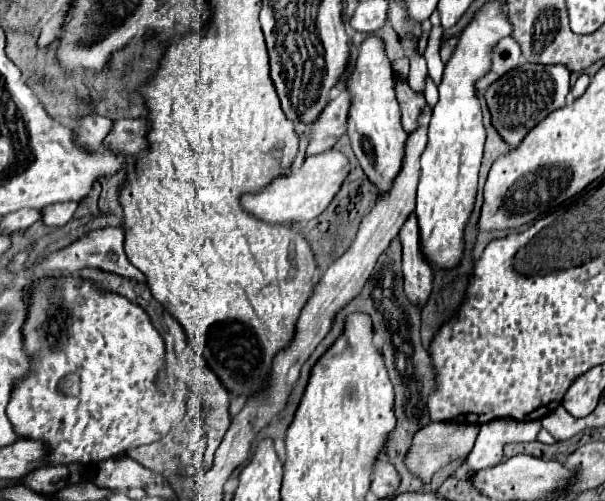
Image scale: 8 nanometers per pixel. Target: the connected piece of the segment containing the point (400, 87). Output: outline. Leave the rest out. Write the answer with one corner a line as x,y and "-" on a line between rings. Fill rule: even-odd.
395,74
395,94
401,108
401,124
409,132
417,124
417,114
421,106
425,106
425,96
423,92
415,92
409,86
409,80
399,80
397,74

